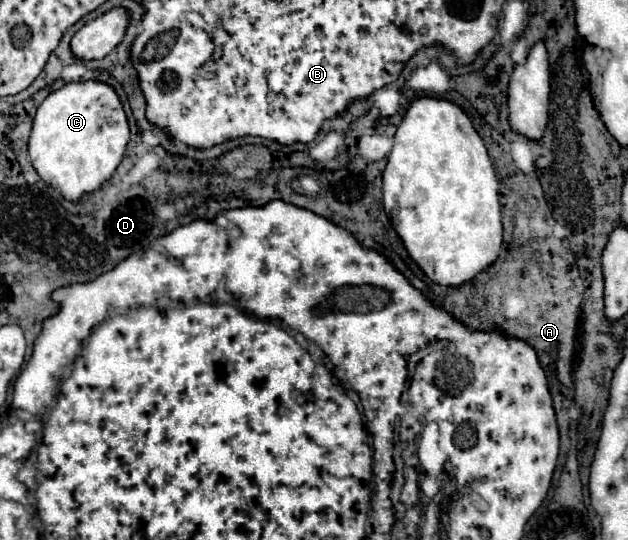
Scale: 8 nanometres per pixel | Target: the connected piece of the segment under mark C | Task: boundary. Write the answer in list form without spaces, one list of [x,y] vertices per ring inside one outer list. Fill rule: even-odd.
[[[99,80],[71,82],[51,92],[37,108],[29,140],[29,160],[47,184],[59,188],[67,200],[77,202],[83,194],[97,190],[111,178],[129,138],[127,114],[111,84]]]

